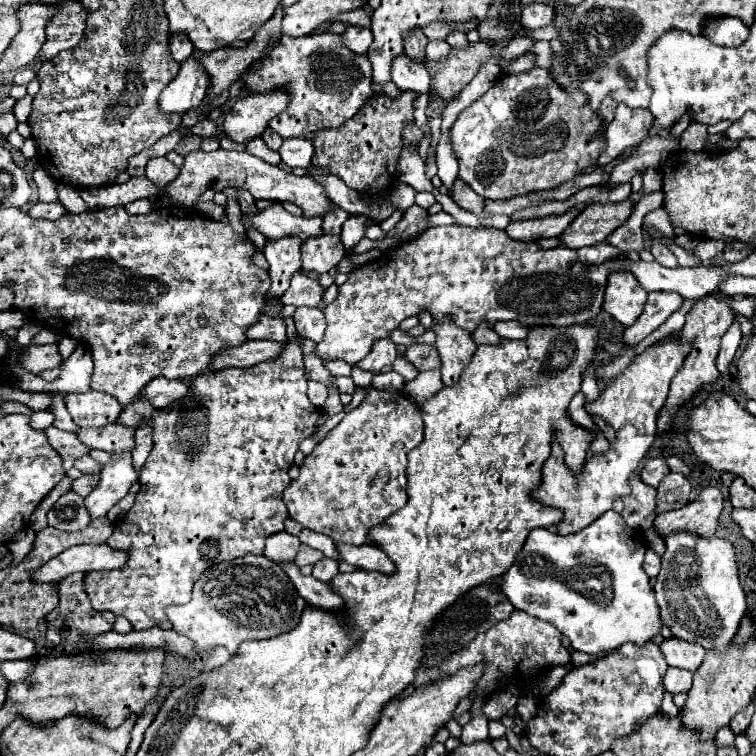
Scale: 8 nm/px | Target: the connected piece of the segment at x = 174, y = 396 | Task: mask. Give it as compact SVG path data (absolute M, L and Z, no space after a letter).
M157 376L139 392L137 400L147 400L153 408L165 408L185 394L187 386L181 380L167 380L165 376Z

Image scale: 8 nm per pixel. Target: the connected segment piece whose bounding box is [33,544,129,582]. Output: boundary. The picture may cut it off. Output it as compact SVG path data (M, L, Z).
M79 544L59 556L51 558L39 570L33 572L35 582L59 582L73 572L91 570L113 570L127 562L125 550L113 550L109 544Z

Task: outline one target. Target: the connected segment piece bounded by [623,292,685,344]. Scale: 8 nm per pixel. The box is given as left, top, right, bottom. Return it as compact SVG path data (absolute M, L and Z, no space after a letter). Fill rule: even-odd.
M651 292L643 314L637 318L633 326L629 326L623 334L623 342L637 344L645 336L649 336L653 330L657 330L673 312L677 312L683 306L685 298L677 292Z

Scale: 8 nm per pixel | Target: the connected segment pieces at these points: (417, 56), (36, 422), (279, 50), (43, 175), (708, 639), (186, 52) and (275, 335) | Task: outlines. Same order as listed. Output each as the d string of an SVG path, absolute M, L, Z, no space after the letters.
M413 28L407 34L403 34L403 44L405 44L405 54L413 60L423 60L425 58L425 46L427 38L421 32L421 28Z
M35 410L33 414L31 414L31 426L33 428L45 428L45 424L49 424L51 420L53 420L53 414L49 412L49 410Z
M321 32L301 38L283 36L283 42L271 52L269 60L261 64L255 72L245 72L241 76L251 92L263 92L271 88L287 88L291 92L291 104L285 112L275 116L269 126L281 136L305 136L313 138L317 130L337 128L373 96L371 90L371 62L367 56L355 56L343 46L339 34Z
M39 166L35 169L33 178L37 185L41 202L51 203L58 201L58 182L51 178L43 167Z
M677 530L665 536L665 546L667 550L655 584L657 604L665 626L669 626L671 634L681 640L723 652L737 634L747 610L745 592L737 576L733 544L719 536L703 538L695 532Z
M173 36L173 38L169 40L169 50L171 50L173 60L183 62L183 60L187 60L187 58L191 56L191 52L193 52L195 48L189 44L187 36Z
M265 314L259 316L259 320L247 328L247 338L249 340L275 340L275 342L283 342L285 336L285 324L277 318L269 318Z

